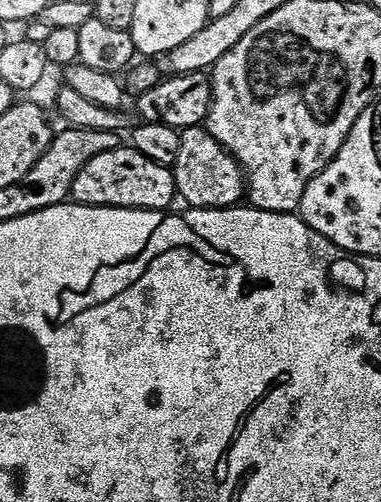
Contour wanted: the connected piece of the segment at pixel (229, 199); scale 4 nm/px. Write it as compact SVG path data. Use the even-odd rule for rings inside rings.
M204 126L186 127L181 131L179 161L172 168L177 178L177 194L193 209L224 209L238 206L247 191L247 180L240 163Z

